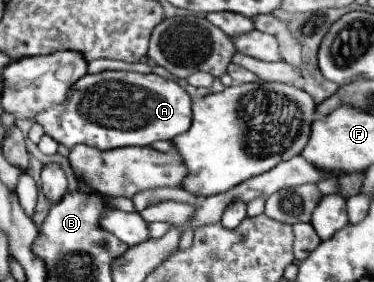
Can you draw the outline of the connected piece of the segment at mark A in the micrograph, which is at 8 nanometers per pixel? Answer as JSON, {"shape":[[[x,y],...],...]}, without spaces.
{"shape":[[[104,71],[78,79],[70,87],[62,109],[60,105],[54,105],[42,111],[34,121],[42,123],[44,131],[68,149],[78,143],[86,143],[98,149],[152,145],[160,139],[174,139],[176,135],[190,129],[192,99],[176,81],[164,79],[160,75]]]}

